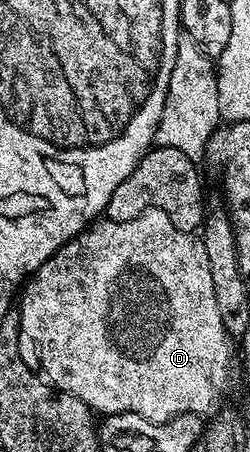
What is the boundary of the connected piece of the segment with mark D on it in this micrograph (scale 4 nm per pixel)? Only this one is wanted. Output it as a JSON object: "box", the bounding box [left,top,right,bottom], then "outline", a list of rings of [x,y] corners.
{"box":[17,210,233,422],"outline":[[[146,210],[141,212],[141,216],[124,222],[110,220],[92,222],[86,230],[82,230],[73,240],[69,240],[57,253],[49,256],[49,260],[45,260],[45,264],[41,264],[41,268],[37,268],[37,272],[27,279],[17,298],[17,313],[26,341],[28,338],[39,349],[38,369],[42,377],[54,389],[77,396],[77,400],[81,400],[93,412],[103,416],[136,414],[145,416],[145,420],[150,422],[167,422],[179,414],[207,416],[220,405],[219,397],[222,396],[223,389],[231,378],[233,338],[225,332],[225,324],[221,324],[217,300],[213,297],[213,276],[209,269],[209,255],[205,253],[205,244],[202,237],[181,232],[181,228],[173,224],[170,214],[164,210]]]}

